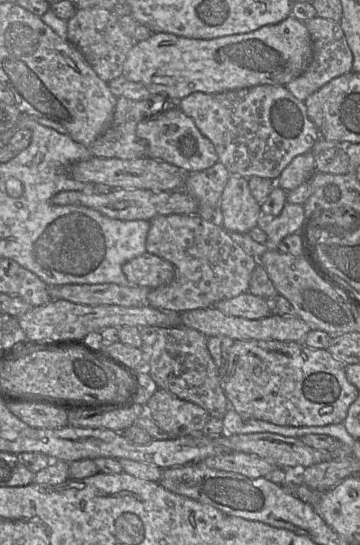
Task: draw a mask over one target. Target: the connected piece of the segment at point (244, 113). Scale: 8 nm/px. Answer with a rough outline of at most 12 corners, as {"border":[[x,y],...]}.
{"border":[[285,86],[178,107],[229,174],[277,182],[319,131]]}

